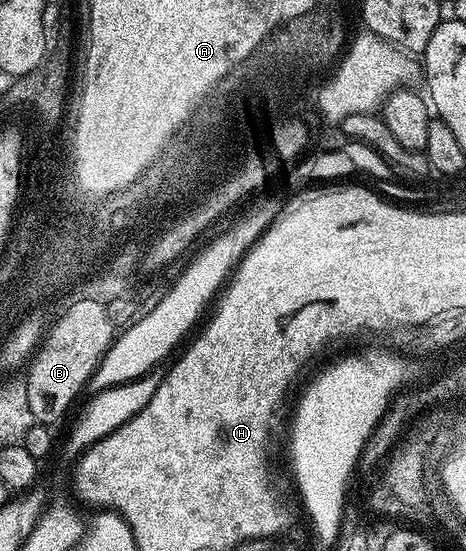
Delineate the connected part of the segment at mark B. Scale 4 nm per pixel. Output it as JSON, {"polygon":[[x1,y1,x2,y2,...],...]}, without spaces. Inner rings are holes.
{"polygon":[[75,300,68,305,69,308,61,314,57,322,51,325,43,339,42,345,32,358,27,367,26,387,29,392,30,410,33,411,33,418,36,422,49,426,55,425,55,420,60,420,68,412,68,407,76,400,76,395,87,389,88,380,95,374,100,360,108,352,108,347,112,345,114,339,114,321,108,311,107,303,96,300]]}

